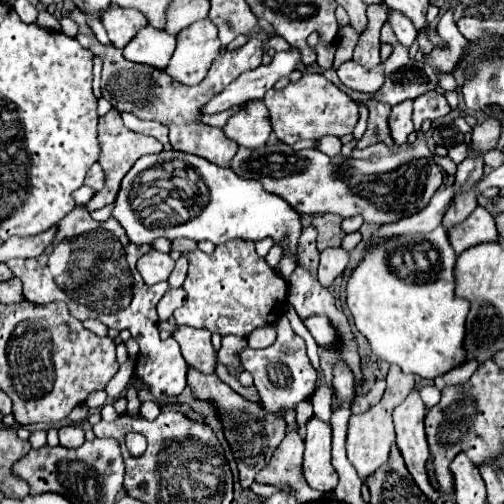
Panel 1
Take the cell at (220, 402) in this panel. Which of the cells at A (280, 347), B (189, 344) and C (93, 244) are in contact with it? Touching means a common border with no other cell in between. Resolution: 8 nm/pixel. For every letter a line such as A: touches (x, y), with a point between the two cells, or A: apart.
A: touches (284, 423)
B: touches (201, 371)
C: touches (185, 376)

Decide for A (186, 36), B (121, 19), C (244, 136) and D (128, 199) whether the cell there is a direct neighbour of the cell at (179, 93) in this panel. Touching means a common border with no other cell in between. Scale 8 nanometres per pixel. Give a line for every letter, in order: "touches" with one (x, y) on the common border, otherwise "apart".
A: touches (199, 81)
B: touches (116, 47)
C: touches (229, 137)
D: touches (204, 159)

